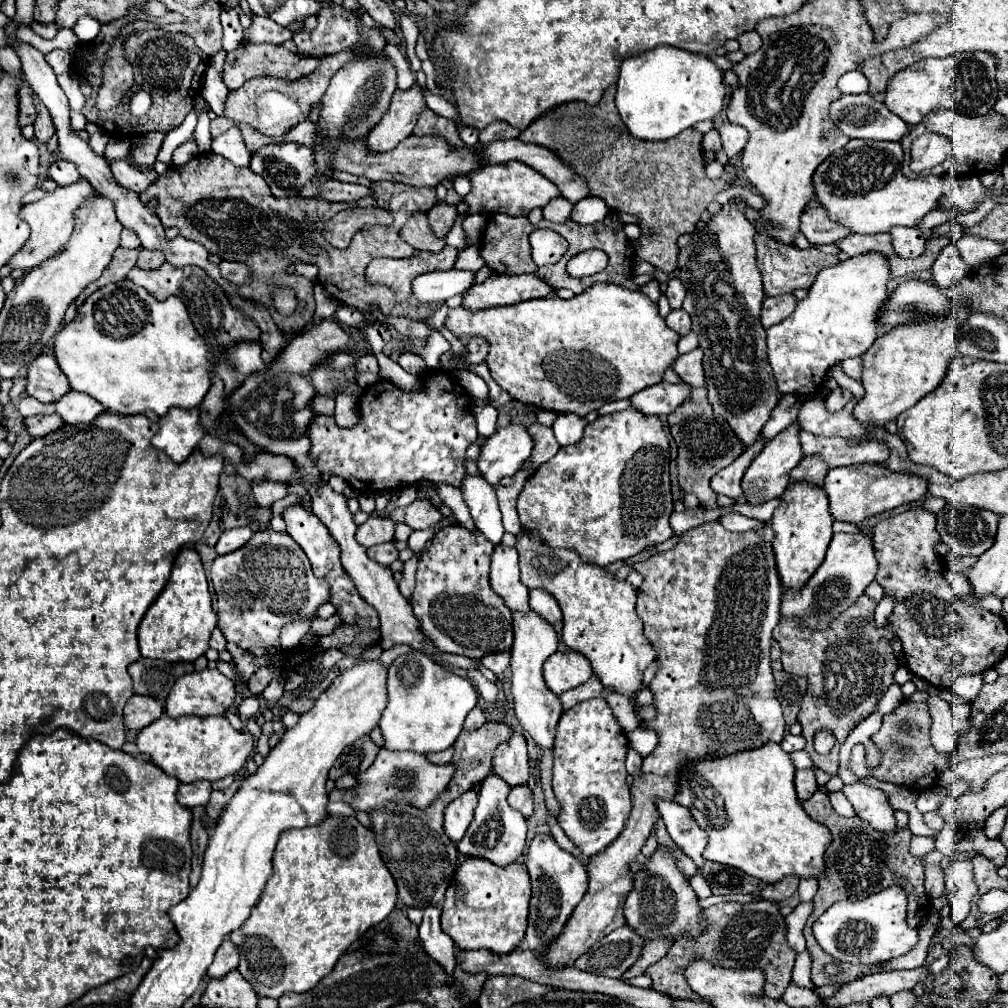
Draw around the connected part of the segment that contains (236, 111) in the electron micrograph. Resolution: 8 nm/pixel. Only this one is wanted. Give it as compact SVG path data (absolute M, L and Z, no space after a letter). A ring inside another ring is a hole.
M342 50L338 54L322 56L320 58L320 68L316 72L312 72L310 76L306 76L302 80L296 80L296 82L286 82L286 80L276 80L276 78L252 78L242 88L228 94L228 98L224 102L222 116L230 118L230 120L236 120L236 122L246 122L246 124L250 124L252 128L256 128L262 134L280 136L288 128L292 128L294 124L308 118L312 106L326 92L326 88L330 84L330 78L344 64L348 64L348 60L352 60L350 50Z

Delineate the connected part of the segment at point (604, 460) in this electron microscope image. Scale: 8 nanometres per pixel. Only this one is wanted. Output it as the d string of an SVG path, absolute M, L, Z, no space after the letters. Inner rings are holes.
M632 408L600 416L586 424L580 442L562 446L552 460L544 462L536 474L526 480L518 498L520 522L526 528L538 530L546 544L576 550L582 560L590 564L608 566L612 562L632 558L646 546L672 538L668 460L670 446L658 416L640 416L640 412L632 412Z

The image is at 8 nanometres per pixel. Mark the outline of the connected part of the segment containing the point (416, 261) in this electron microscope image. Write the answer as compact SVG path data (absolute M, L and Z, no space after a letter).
M444 246L440 252L418 252L410 258L374 258L366 270L366 278L370 282L390 286L396 292L396 302L404 302L412 294L410 282L414 276L432 270L450 270L456 262L456 256L456 248Z

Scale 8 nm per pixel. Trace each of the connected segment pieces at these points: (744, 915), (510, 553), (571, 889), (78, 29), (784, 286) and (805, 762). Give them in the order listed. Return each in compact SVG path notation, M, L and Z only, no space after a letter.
M720 902L702 910L700 926L702 934L678 938L664 958L646 968L644 974L652 978L654 990L680 1000L700 1000L700 996L696 996L696 992L692 992L684 980L684 968L688 968L692 960L700 958L720 964L722 968L760 968L766 976L764 994L774 1000L782 998L786 986L790 984L796 952L786 942L784 916L774 902Z
M498 544L492 552L490 586L498 596L504 598L510 610L528 610L528 588L520 582L518 552L512 546Z
M536 834L528 846L526 868L532 880L530 918L526 930L526 944L534 954L540 954L564 928L568 916L584 898L588 888L586 866L570 852L562 850L552 834Z
M82 16L72 30L80 36L80 42L92 42L98 36L98 32L100 32L100 24L94 18Z
M756 234L754 236L756 242L756 250L758 250L758 268L762 274L762 282L764 282L764 294L766 296L776 296L776 294L786 294L786 292L794 292L798 288L808 290L812 286L812 280L816 280L818 272L826 266L834 266L838 264L838 256L832 254L822 254L818 250L800 250L796 246L784 246L784 244L776 244L772 238L764 236L764 234Z
M804 750L790 754L790 758L792 758L792 762L794 762L794 766L796 766L798 770L800 770L800 768L814 768L814 764L812 764L810 756L808 756Z

